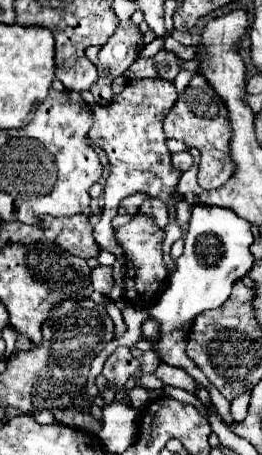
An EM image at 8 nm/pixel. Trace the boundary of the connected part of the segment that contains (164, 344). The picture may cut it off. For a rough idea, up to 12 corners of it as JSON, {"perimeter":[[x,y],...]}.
{"perimeter":[[187,335],[159,339],[159,351],[167,365],[185,369],[207,385],[207,377],[185,357]]}

